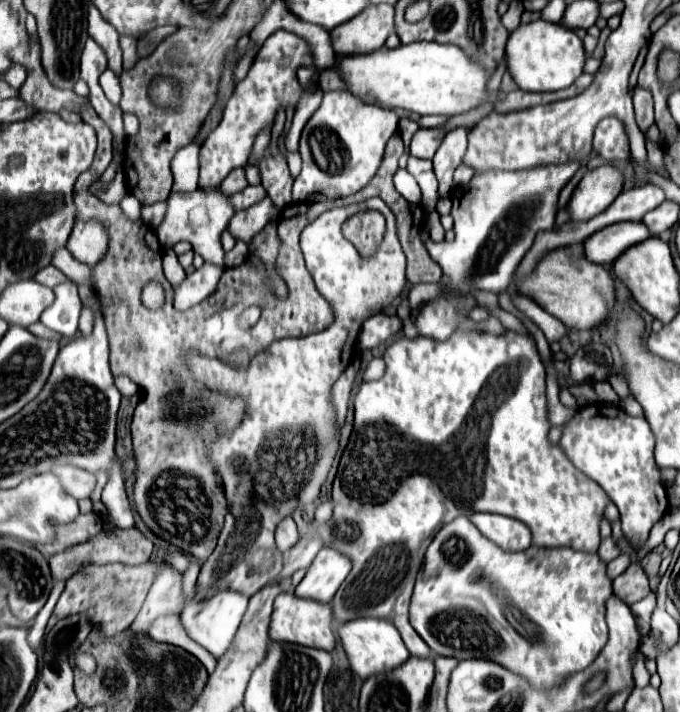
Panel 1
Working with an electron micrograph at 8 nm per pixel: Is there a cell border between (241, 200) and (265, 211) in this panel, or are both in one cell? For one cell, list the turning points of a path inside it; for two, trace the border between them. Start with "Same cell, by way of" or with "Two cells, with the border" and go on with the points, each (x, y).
Two cells, with the border (236, 212), (249, 209), (249, 207), (256, 205), (258, 202), (264, 201), (265, 197), (268, 196)

